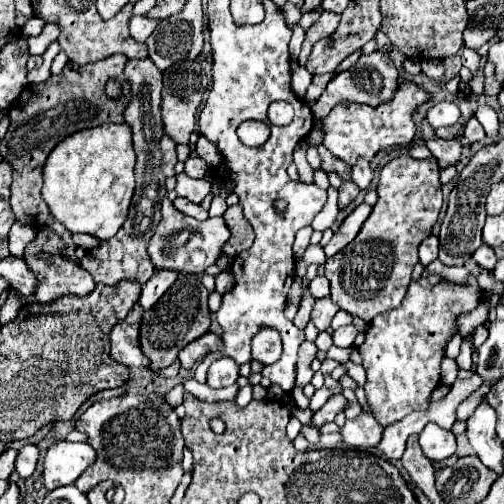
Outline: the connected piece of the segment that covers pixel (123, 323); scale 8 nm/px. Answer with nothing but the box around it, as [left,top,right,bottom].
[111,304,149,368]

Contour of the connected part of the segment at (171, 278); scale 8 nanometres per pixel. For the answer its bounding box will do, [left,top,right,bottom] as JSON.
[139,270,177,310]

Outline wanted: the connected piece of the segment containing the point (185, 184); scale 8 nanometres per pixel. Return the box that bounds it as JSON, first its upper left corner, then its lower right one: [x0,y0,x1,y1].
[175,172,211,204]

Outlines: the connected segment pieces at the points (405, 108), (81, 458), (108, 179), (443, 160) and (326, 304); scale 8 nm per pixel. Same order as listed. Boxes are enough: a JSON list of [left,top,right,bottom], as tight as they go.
[[321,82,431,166],[43,442,95,492],[41,124,135,240],[419,118,463,166],[311,298,339,330]]

